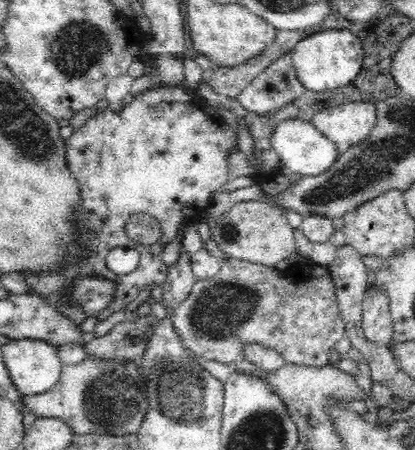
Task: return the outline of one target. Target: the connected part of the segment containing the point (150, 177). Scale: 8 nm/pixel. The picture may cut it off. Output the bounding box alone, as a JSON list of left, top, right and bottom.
[27,85,238,326]

